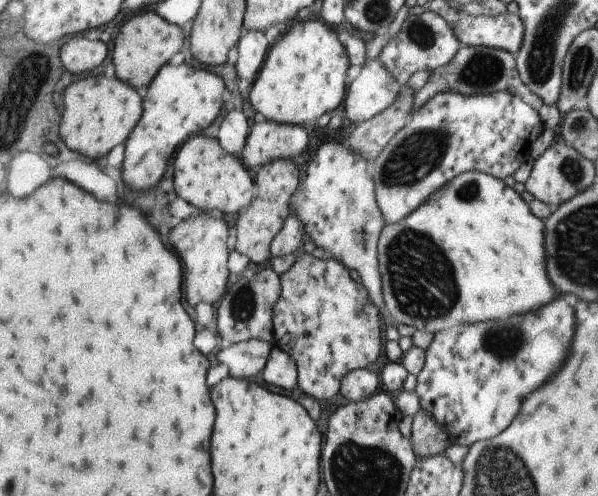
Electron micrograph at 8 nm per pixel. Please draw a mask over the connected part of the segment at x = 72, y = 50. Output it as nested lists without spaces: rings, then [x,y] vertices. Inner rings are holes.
[[[80,34],[74,35],[62,48],[60,58],[65,68],[74,74],[92,72],[100,66],[110,54],[108,44],[102,40],[94,42],[94,37]]]

